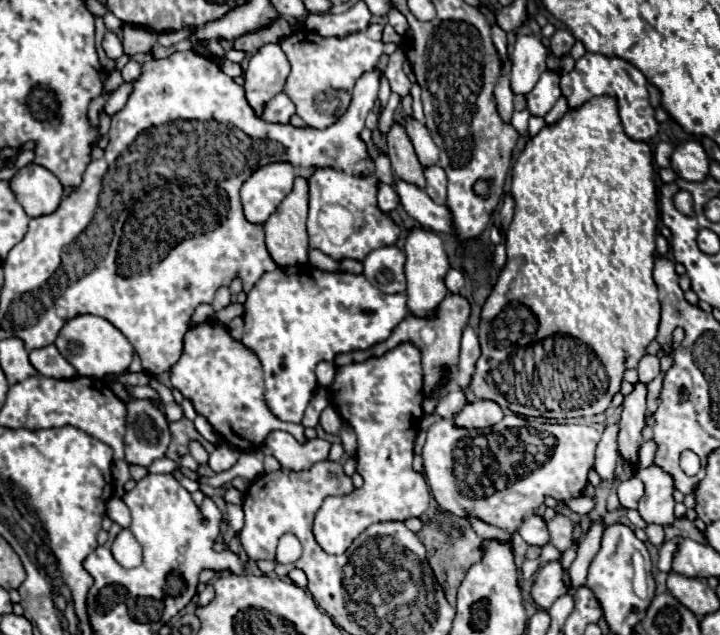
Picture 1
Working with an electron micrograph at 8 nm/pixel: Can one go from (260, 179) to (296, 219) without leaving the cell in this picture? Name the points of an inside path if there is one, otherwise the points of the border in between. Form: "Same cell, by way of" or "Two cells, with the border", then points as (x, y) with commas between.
Two cells, with the border (263, 224), (277, 210), (285, 196), (291, 192), (297, 174)

